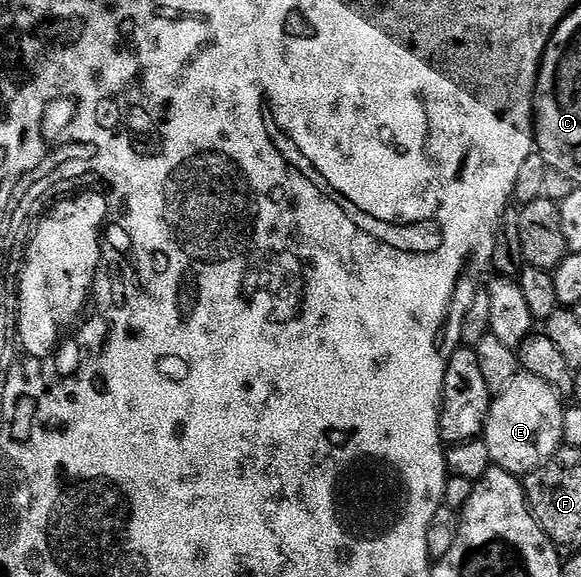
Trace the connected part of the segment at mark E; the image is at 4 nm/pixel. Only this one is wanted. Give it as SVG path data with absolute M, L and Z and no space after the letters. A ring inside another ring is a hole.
M522 371L517 377L504 387L502 393L497 394L491 400L490 413L486 416L486 427L484 430L484 440L490 460L495 466L515 475L525 475L532 472L536 467L540 467L557 449L563 448L564 442L564 402L552 386L544 379L536 375Z

